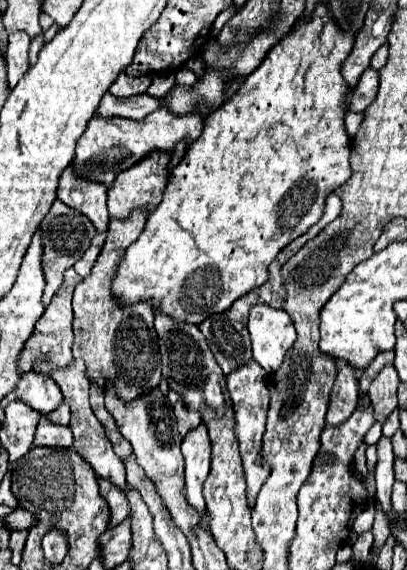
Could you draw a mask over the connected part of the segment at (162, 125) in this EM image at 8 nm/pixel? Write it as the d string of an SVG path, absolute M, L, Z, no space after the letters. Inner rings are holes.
M159 107L155 113L149 113L141 121L133 121L121 117L101 119L93 117L85 129L85 133L77 141L77 153L73 159L73 167L77 177L87 181L97 181L103 185L111 185L117 173L133 167L141 159L151 153L169 153L173 155L175 145L185 141L191 145L203 131L201 115L173 115L167 107Z

